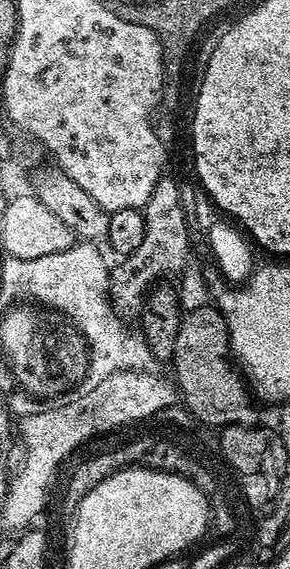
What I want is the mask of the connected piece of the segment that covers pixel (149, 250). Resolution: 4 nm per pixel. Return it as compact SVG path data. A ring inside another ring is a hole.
M164 177L159 179L143 208L145 217L145 238L133 253L124 256L121 265L110 270L109 292L112 306L118 314L135 316L142 310L142 304L151 287L161 280L186 268L191 255L191 227L187 225L187 211L183 204L183 193L178 185Z

